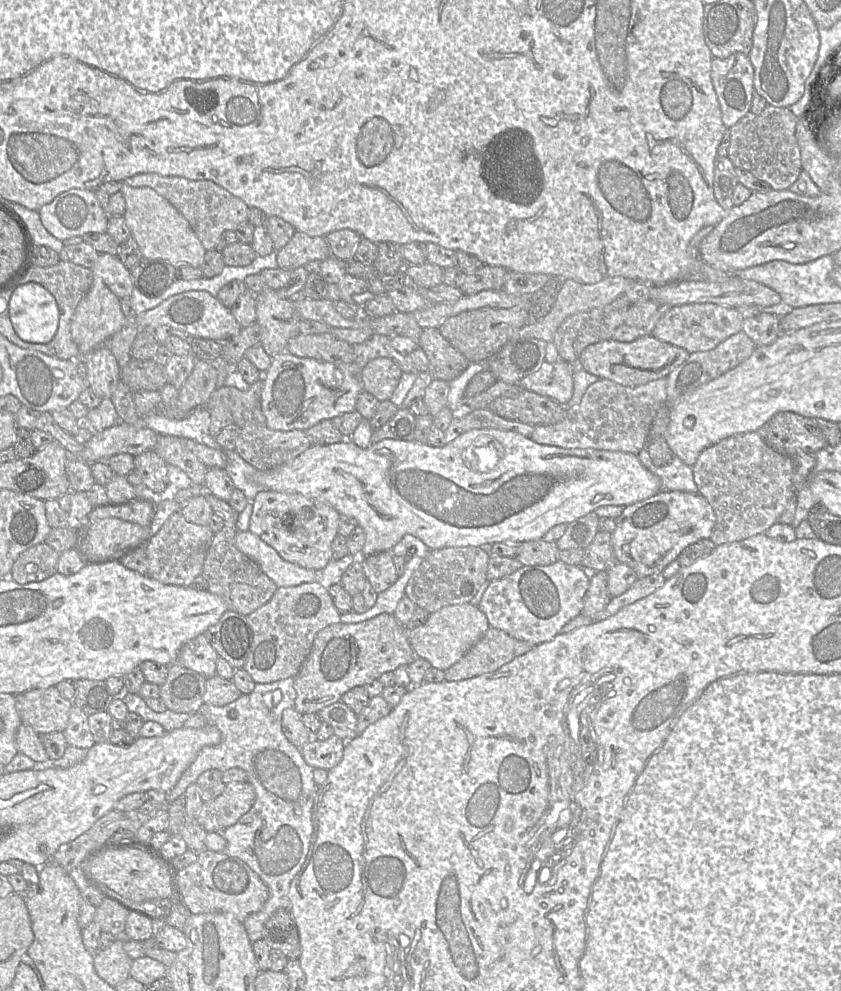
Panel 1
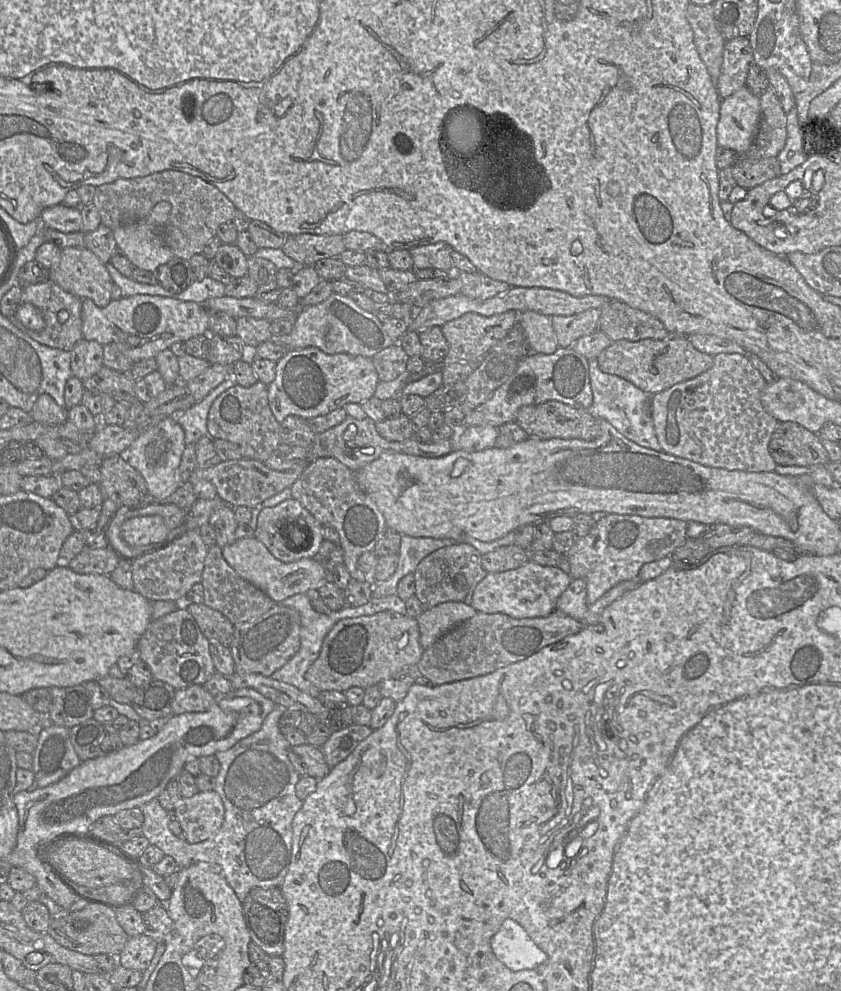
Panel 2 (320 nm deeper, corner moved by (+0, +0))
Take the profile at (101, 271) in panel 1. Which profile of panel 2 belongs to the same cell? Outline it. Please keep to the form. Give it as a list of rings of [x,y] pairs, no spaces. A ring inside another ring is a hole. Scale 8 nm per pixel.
[[[87,248],[61,249],[58,265],[49,270],[49,280],[80,299],[91,299],[98,307],[112,301],[114,281],[105,264]]]

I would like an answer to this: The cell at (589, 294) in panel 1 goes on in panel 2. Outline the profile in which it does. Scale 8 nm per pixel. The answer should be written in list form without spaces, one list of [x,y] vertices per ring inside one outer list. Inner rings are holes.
[[[589,309],[571,316],[551,317],[558,348],[569,348],[580,337],[594,333],[599,327],[600,309]]]

